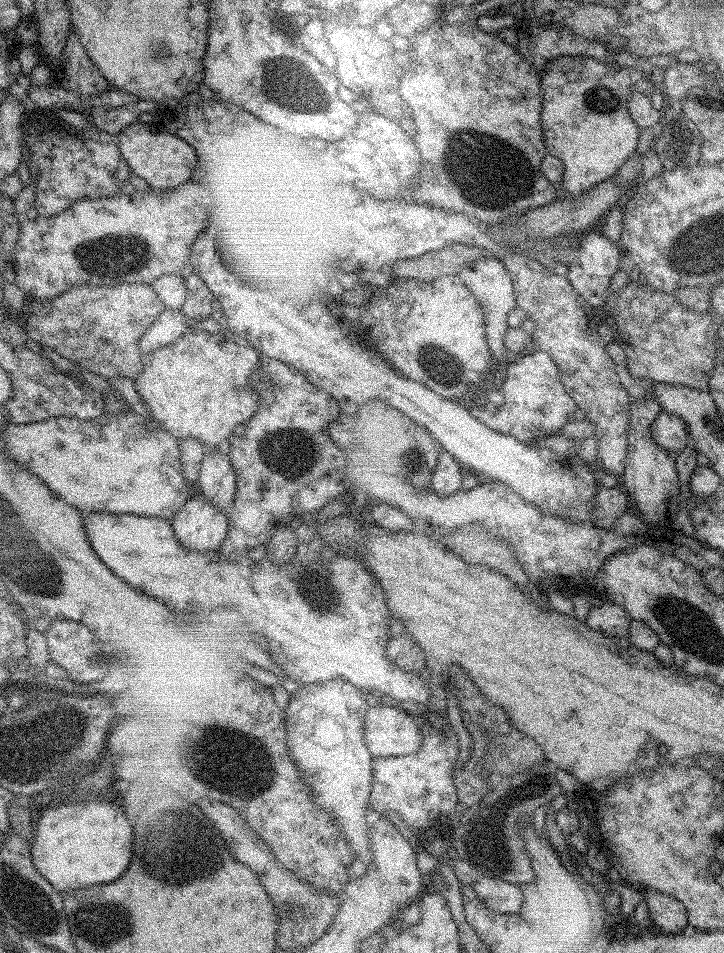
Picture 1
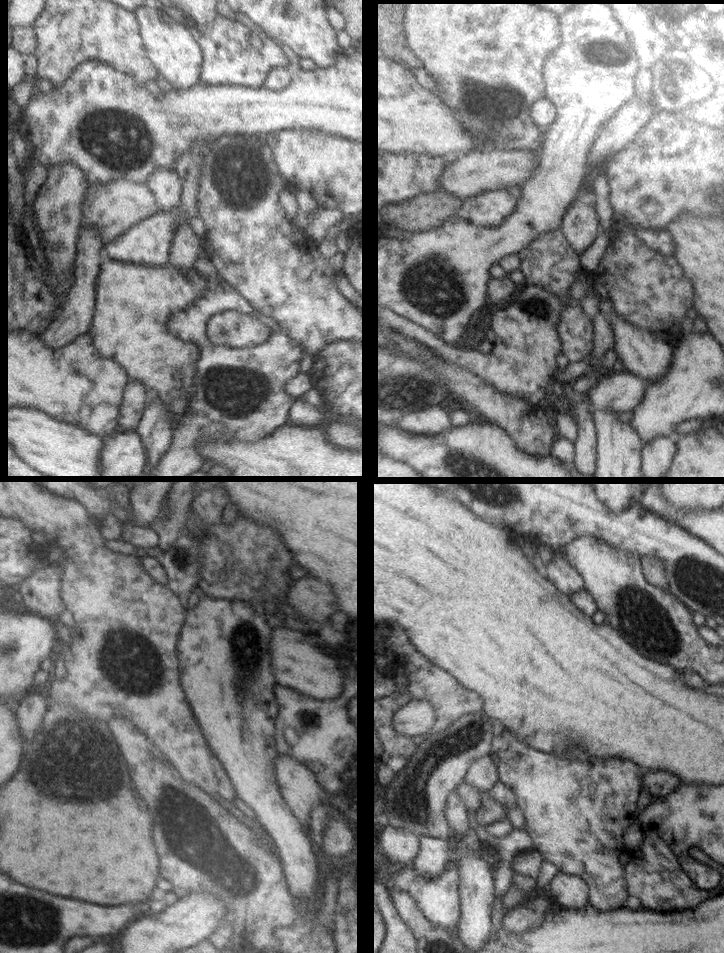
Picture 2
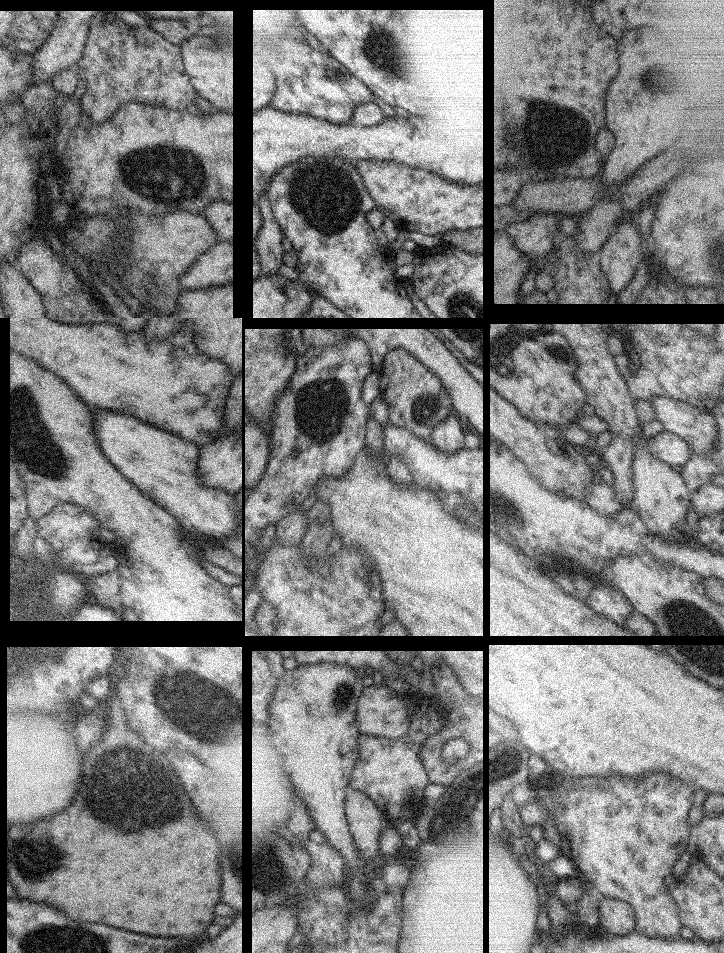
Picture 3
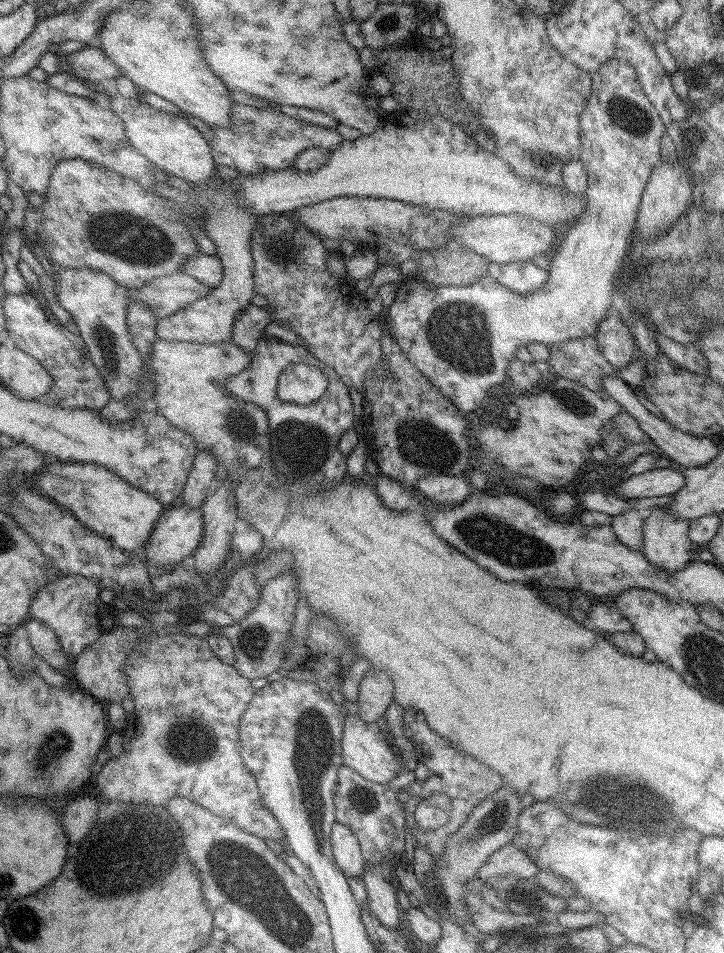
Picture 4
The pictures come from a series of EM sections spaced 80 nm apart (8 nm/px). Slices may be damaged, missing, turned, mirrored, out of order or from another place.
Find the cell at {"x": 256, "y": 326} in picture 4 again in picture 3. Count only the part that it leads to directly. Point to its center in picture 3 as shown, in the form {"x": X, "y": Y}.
{"x": 271, "y": 252}

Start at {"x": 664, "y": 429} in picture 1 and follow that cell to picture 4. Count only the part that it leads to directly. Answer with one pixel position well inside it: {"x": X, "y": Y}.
{"x": 661, "y": 482}

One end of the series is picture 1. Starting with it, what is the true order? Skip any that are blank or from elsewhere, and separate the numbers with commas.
1, 3, 2, 4

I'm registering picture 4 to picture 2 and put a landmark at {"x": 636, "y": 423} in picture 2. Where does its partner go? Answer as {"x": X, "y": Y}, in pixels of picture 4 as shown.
{"x": 688, "y": 503}

